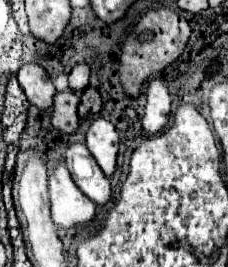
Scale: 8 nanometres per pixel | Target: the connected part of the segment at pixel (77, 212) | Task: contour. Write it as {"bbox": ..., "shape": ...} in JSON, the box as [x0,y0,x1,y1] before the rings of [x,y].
{"bbox":[48,162,96,228],"shape":[[[58,162],[54,166],[52,176],[48,178],[48,192],[50,192],[50,208],[52,208],[50,212],[56,226],[72,228],[76,224],[84,224],[94,218],[96,204],[88,200],[80,192],[80,188],[76,188],[64,162]]]}

